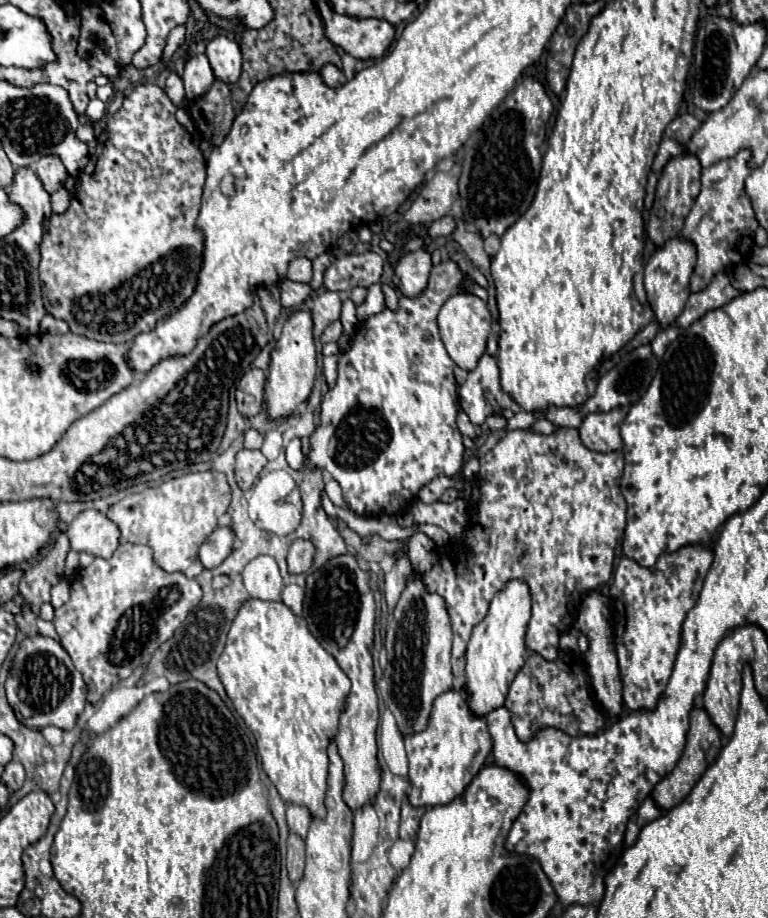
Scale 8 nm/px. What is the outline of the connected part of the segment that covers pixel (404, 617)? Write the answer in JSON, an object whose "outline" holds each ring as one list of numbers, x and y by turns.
{"outline":[[412,572,408,576,406,588,394,608,390,626,386,630,384,646,388,650,388,666,384,670,384,702,396,716,402,734,420,732,428,724,428,714,432,710,434,698,452,688,452,626,444,598,436,592,428,592,418,572]]}

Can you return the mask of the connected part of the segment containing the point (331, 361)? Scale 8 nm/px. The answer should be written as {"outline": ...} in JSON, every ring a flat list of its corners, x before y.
{"outline":[[340,354,325,356,323,358,323,368,328,388,333,388,337,379,337,366]]}

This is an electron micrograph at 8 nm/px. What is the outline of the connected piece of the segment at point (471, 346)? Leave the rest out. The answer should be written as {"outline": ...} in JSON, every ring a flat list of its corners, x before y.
{"outline":[[456,294,440,308,438,326,442,342,450,354,450,358,464,370,474,370,480,356,486,352,486,338,490,334,490,312,484,300,474,294]]}

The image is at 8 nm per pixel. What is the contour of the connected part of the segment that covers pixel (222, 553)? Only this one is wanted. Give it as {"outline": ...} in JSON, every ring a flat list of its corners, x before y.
{"outline":[[216,528,198,550,198,560,204,568,216,568,232,552,232,530]]}

